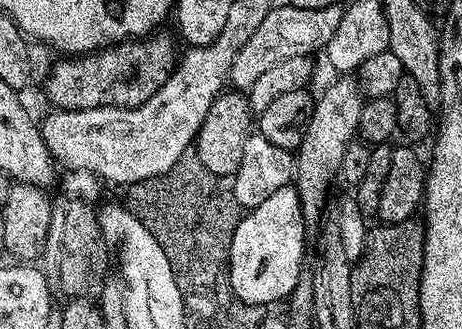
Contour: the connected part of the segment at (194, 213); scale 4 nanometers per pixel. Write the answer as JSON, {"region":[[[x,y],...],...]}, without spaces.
{"region":[[[195,156],[182,157],[168,172],[133,186],[137,217],[152,236],[160,234],[158,244],[182,234],[234,233],[244,210],[232,191],[232,179],[210,173]]]}

